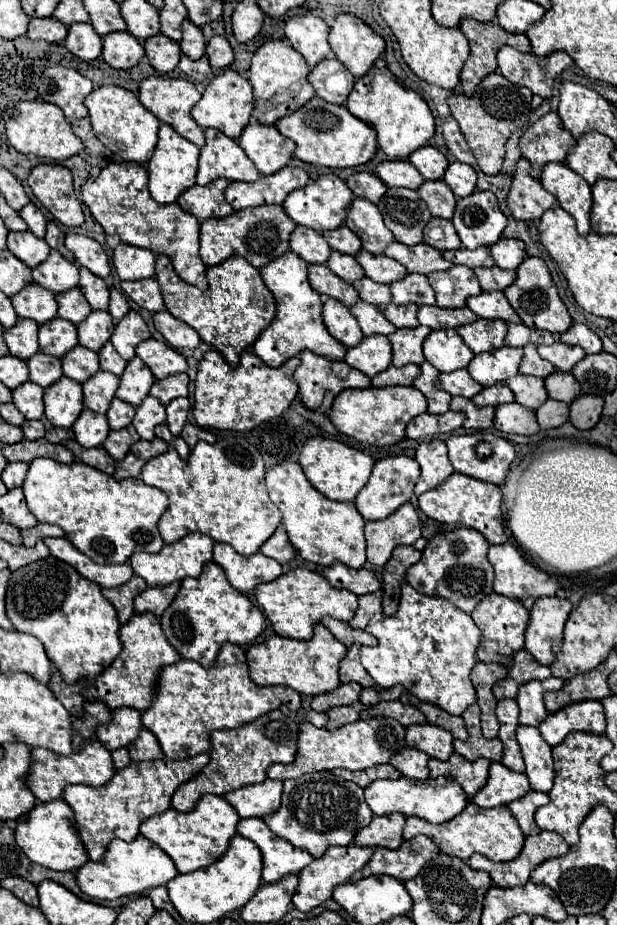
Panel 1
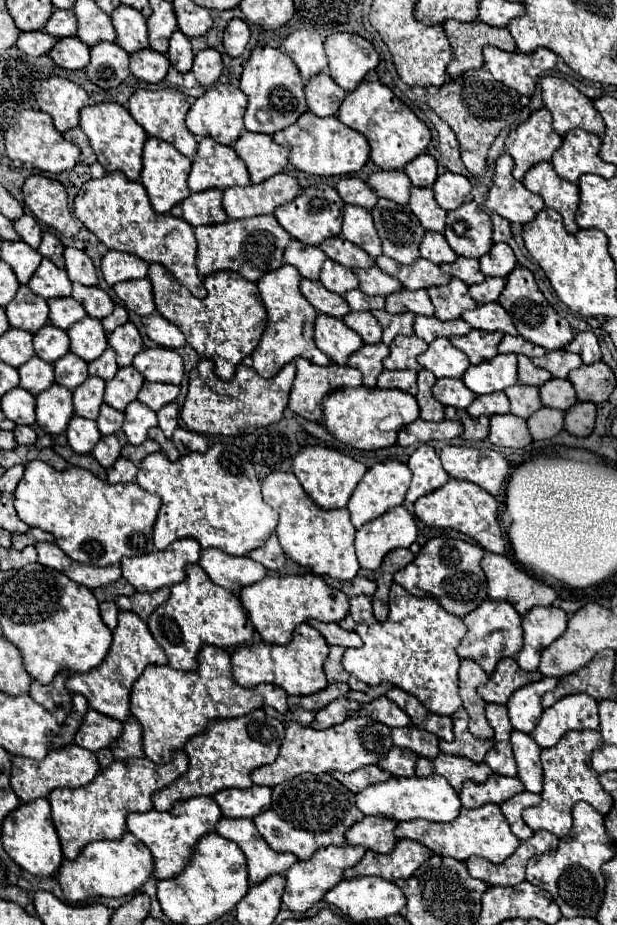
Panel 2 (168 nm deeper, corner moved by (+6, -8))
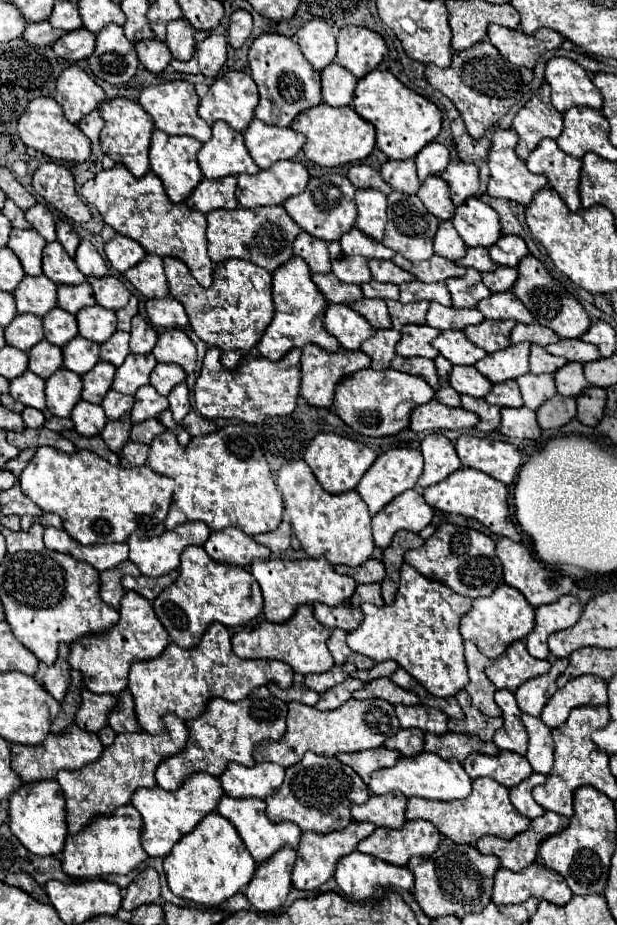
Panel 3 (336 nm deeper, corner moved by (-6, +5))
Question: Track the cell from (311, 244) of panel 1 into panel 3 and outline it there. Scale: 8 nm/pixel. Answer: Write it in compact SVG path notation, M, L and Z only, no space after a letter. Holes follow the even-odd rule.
M301 232L293 242L293 254L303 258L311 272L331 272L327 242Z

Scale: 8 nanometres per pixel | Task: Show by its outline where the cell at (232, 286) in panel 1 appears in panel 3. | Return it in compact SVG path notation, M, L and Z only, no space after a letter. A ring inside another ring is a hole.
M163 258L163 264L169 292L185 306L193 332L205 344L221 350L221 364L225 368L235 368L237 362L247 356L249 350L259 342L273 318L275 310L271 302L271 274L253 262L233 258L229 262L217 264L215 282L205 290L189 274L185 262L177 258ZM255 282L259 282L259 286Z

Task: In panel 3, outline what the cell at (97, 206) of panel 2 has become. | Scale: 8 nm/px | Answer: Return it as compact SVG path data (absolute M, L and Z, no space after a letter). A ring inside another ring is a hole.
M115 164L111 170L101 170L95 178L87 180L81 188L81 196L85 202L93 204L103 216L105 224L115 228L119 234L133 238L149 254L157 254L161 258L175 256L183 260L191 276L197 278L197 282L203 288L211 286L213 264L207 253L205 216L199 210L189 208L187 204L169 202L163 184L153 172L147 172L143 178L135 180L133 174L123 164Z

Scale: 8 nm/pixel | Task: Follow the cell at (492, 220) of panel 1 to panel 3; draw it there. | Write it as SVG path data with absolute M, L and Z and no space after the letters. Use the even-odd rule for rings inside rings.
M467 198L453 216L453 226L467 246L493 246L499 240L501 228L497 212L479 198Z

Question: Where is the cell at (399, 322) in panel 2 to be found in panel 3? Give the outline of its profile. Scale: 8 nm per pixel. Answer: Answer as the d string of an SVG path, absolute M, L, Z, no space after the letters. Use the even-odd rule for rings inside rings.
M387 300L387 308L393 320L393 328L401 330L405 324L425 324L425 314L429 308L427 300L421 302L411 302L411 304L401 304L395 300Z

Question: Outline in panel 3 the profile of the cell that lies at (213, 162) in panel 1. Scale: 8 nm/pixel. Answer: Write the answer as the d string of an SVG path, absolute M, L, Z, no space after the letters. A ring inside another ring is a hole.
M225 122L213 124L213 136L197 154L205 178L225 178L237 174L257 174L259 168L245 148L243 134Z

